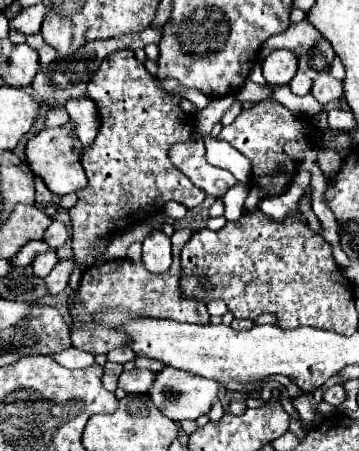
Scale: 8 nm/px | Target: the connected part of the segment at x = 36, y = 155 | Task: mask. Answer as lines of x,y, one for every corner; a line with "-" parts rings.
69,121
61,127
47,127
47,129
39,131
33,139
29,139
25,153
27,153
27,163
31,165
31,171
45,181
45,185
51,193
63,197
63,195
75,193
87,185
87,177
85,177
85,171
83,171
81,159
79,159
81,143
75,135
75,123

